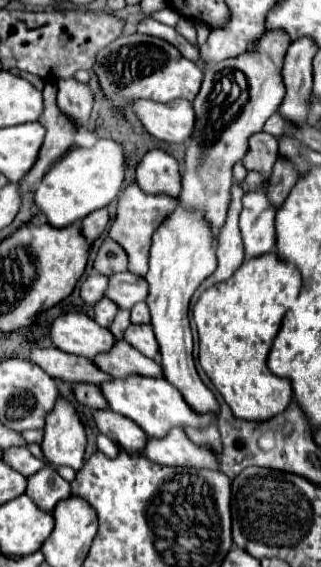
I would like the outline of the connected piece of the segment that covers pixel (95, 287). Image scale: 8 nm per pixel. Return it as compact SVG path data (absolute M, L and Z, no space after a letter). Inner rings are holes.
M91 274L87 276L87 280L81 284L81 298L85 300L85 304L97 304L103 296L105 296L105 286L109 278L103 274Z

